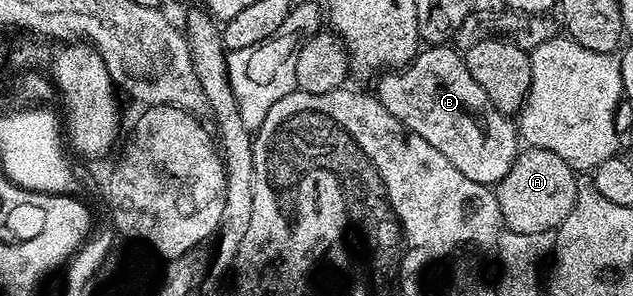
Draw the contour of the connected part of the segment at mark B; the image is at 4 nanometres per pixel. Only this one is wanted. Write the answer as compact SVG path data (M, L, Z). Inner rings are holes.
M431 44L420 49L412 62L394 72L382 75L377 89L377 97L388 112L407 130L417 132L421 140L429 140L457 172L477 180L477 184L494 187L513 168L515 158L521 153L520 131L508 115L495 107L493 100L485 96L485 88L473 80L464 55L451 44Z

